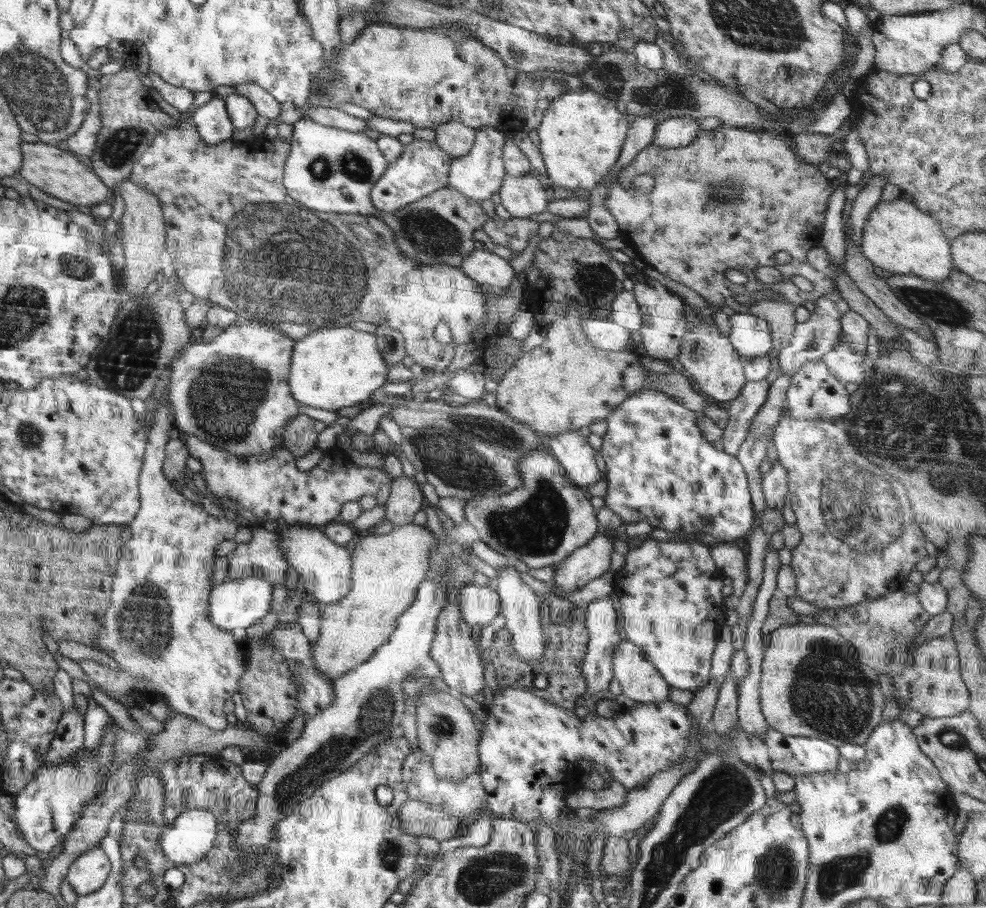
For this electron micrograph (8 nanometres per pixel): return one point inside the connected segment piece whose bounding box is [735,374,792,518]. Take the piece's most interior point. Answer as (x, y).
(752, 451)

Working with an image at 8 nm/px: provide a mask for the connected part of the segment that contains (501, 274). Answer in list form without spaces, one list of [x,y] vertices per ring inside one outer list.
[[[474,249],[460,268],[466,277],[476,282],[476,287],[487,296],[495,296],[497,287],[505,289],[515,277],[510,262],[488,250]]]

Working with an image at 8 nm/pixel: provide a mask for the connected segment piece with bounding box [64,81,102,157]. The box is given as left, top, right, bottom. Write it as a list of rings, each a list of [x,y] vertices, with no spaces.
[[[92,81],[88,86],[85,97],[89,100],[90,110],[85,114],[85,119],[80,125],[78,132],[64,141],[68,146],[70,153],[78,154],[78,156],[92,156],[97,141],[98,133],[102,128],[100,116],[100,101],[97,93],[97,86]]]

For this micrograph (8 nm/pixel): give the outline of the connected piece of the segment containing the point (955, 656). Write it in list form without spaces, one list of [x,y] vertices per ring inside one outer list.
[[[896,591],[882,598],[874,599],[870,602],[861,602],[860,604],[841,606],[838,608],[821,609],[820,613],[814,615],[816,623],[835,628],[844,640],[857,649],[858,660],[866,666],[876,670],[876,674],[888,673],[892,680],[892,695],[901,710],[916,710],[923,714],[924,718],[945,718],[952,717],[968,710],[969,708],[969,690],[961,677],[961,666],[959,663],[959,654],[955,641],[948,636],[934,637],[930,640],[918,644],[912,654],[911,646],[913,641],[926,623],[931,619],[920,604],[918,597],[912,593]]]

